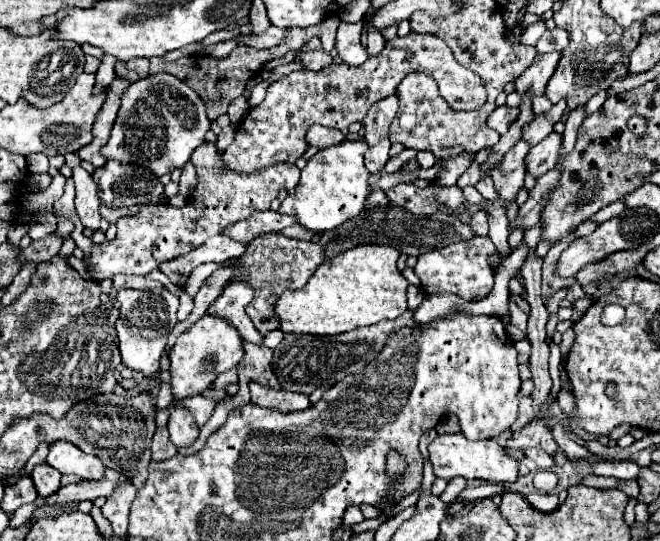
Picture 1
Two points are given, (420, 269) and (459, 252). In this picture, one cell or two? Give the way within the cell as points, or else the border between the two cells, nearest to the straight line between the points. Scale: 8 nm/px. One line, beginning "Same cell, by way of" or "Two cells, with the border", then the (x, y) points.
Same cell, by way of (443, 265)

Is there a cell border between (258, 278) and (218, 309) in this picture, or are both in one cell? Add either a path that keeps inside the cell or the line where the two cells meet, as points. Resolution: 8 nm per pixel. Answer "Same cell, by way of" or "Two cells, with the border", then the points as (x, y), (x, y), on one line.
Two cells, with the border (233, 279), (247, 281), (254, 288), (254, 300), (246, 307), (246, 313), (250, 316), (254, 327), (264, 336)

